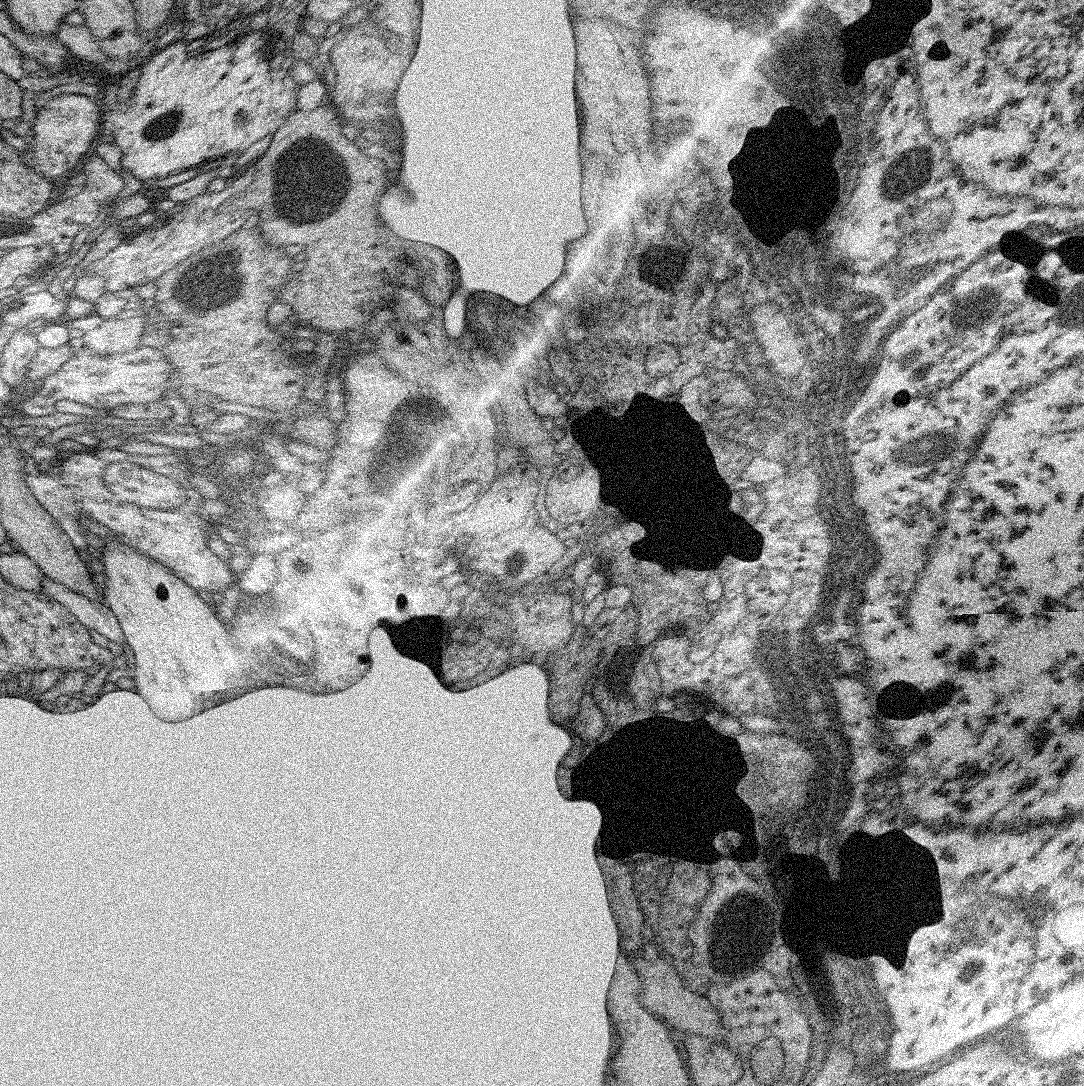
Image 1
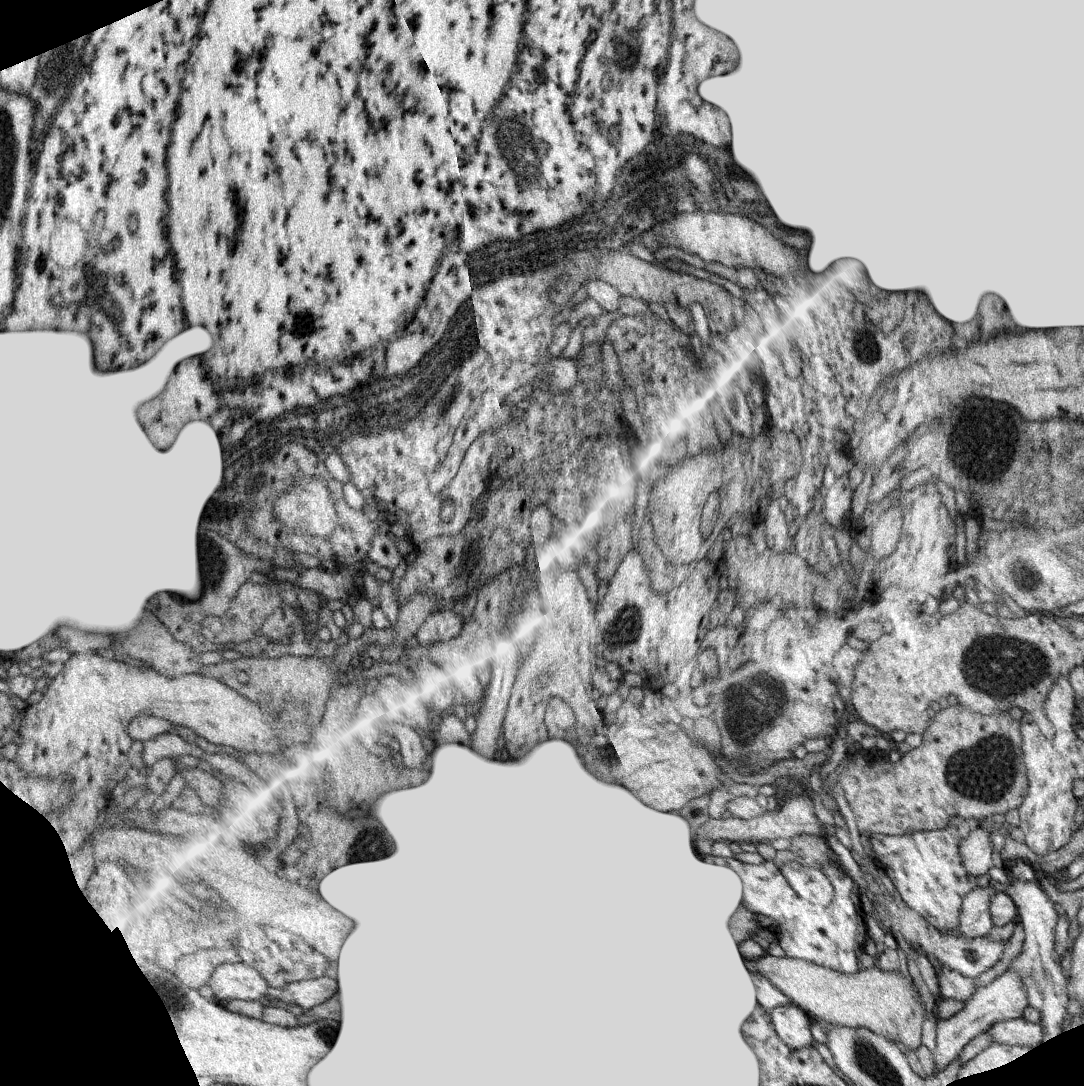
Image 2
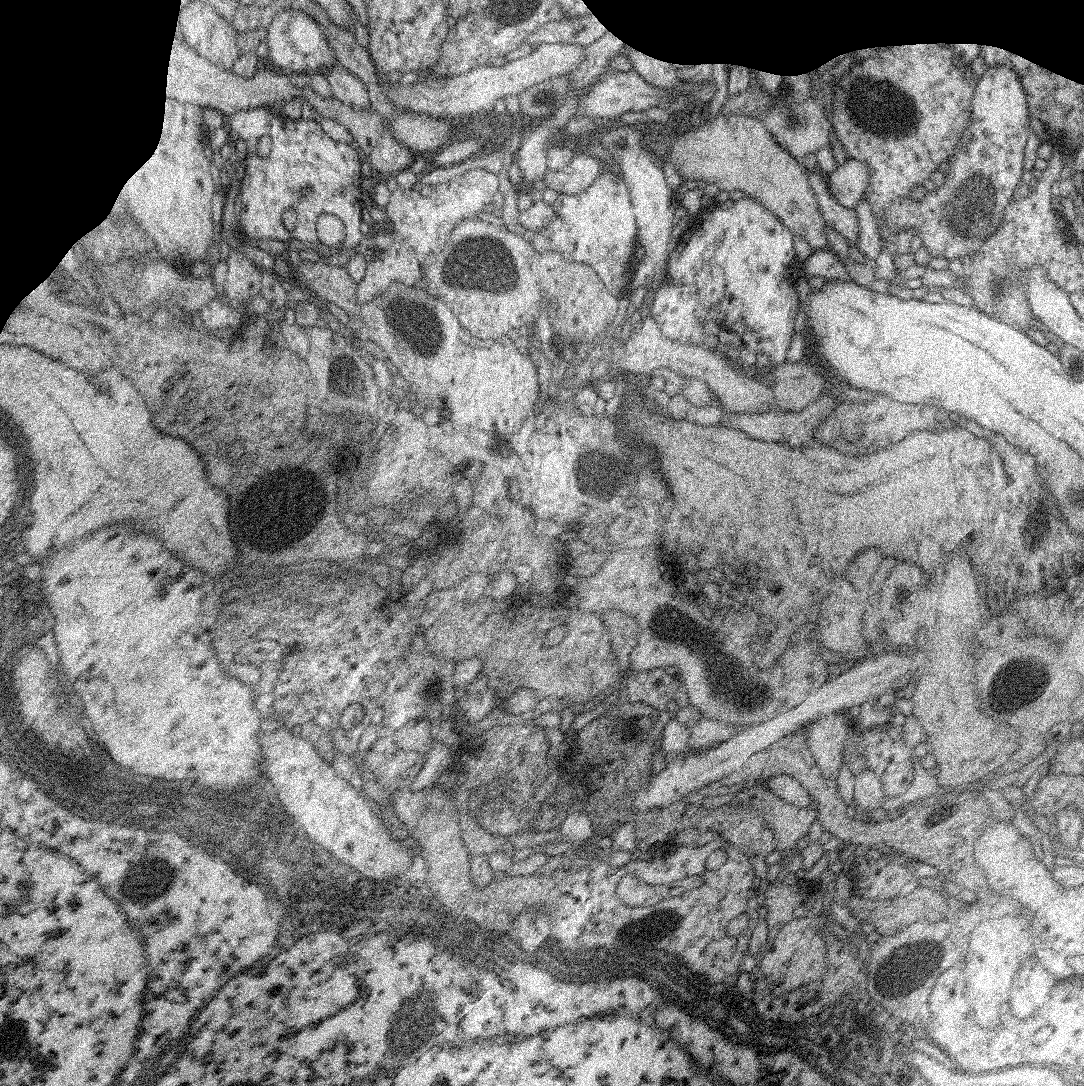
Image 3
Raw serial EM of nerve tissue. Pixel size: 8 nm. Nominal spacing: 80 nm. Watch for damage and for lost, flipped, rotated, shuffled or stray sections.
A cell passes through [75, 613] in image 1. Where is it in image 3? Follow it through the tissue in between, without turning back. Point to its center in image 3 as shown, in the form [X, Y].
[844, 219]

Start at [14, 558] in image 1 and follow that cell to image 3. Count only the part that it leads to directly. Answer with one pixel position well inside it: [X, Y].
[848, 182]

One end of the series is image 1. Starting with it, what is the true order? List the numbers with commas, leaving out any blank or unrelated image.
1, 2, 3

